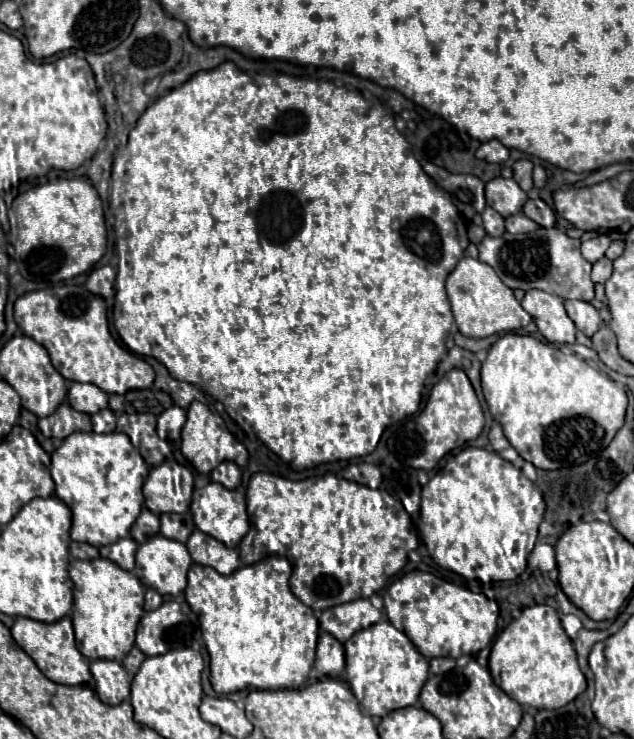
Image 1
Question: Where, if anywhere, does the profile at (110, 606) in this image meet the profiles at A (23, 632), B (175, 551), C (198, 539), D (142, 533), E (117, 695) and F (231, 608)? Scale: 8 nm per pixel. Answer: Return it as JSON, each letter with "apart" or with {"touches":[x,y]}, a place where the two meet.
{"A":{"touches":[75,639]},"B":{"touches":[139,579]},"C":"apart","D":"apart","E":{"touches":[105,658]},"F":"apart"}

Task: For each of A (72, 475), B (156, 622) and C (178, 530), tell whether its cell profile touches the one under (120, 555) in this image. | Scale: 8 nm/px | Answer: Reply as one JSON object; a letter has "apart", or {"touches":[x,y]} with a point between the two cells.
{"A":{"touches":[113,542]},"B":"apart","C":"apart"}

